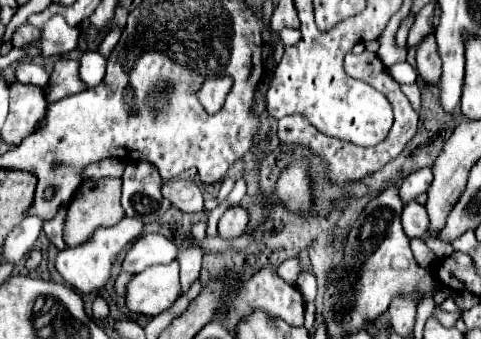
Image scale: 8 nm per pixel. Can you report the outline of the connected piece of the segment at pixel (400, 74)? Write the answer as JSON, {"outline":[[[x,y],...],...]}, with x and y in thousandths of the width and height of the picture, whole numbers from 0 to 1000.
{"outline":[[[842,180],[842,186],[821,186],[817,198],[809,198],[809,209],[813,209],[813,227],[825,239],[825,245],[846,245],[846,251],[854,251],[854,245],[863,245],[863,233],[867,233],[867,209]]]}

